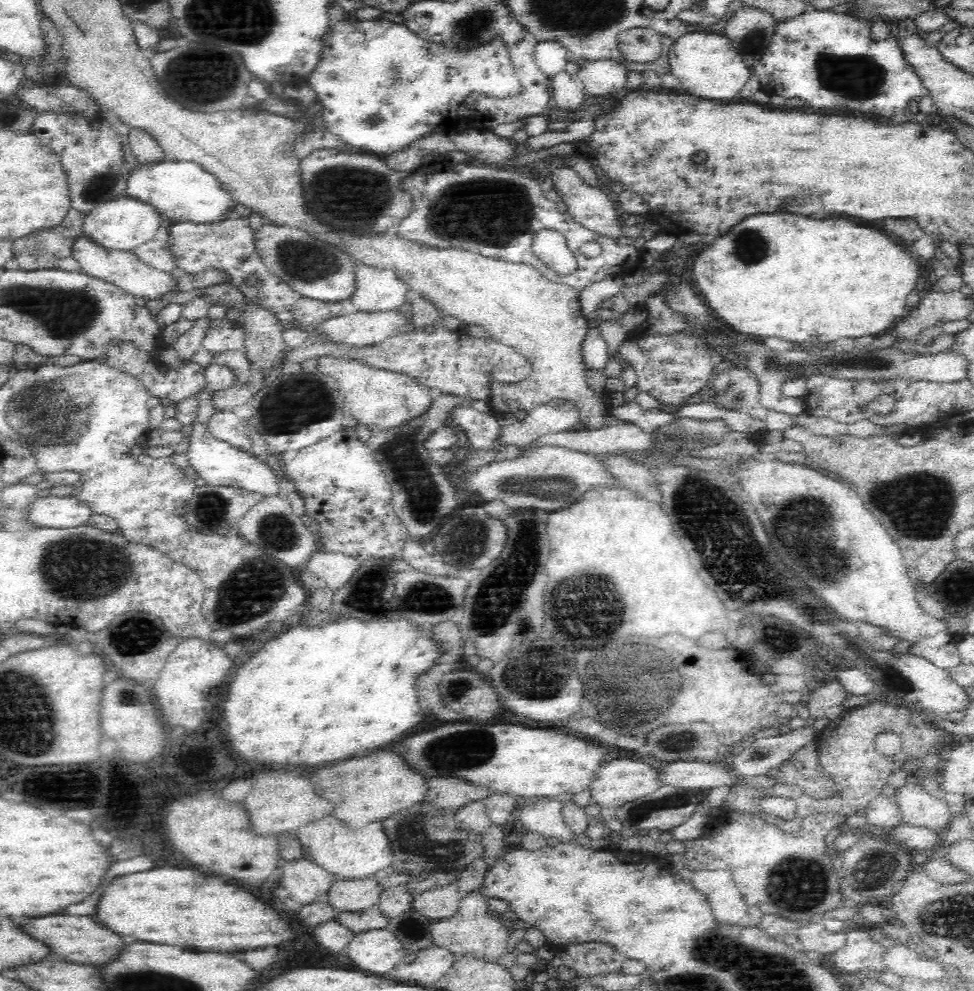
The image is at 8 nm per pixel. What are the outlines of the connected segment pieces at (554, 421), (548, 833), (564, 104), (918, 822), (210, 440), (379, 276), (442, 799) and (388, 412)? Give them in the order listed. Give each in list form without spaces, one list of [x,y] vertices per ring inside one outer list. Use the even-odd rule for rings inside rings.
[[[554,398],[547,403],[535,406],[523,414],[522,420],[516,424],[501,427],[501,435],[505,444],[513,448],[524,447],[536,443],[542,435],[552,437],[557,433],[563,433],[578,429],[581,426],[579,408],[573,400]]]
[[[550,796],[536,802],[520,803],[519,827],[524,831],[538,833],[546,838],[556,837],[560,841],[575,840],[564,822],[561,810],[563,802]]]
[[[562,71],[551,78],[551,87],[552,100],[558,105],[558,108],[579,114],[578,108],[587,97],[580,79],[576,78],[576,76],[571,77]]]
[[[905,782],[896,790],[898,796],[895,799],[901,812],[901,825],[920,826],[942,833],[946,830],[953,816],[944,798],[932,796],[932,802],[922,802],[922,792],[926,790],[920,790],[920,786],[910,782]]]
[[[204,386],[195,396],[199,400],[196,420],[193,422],[193,431],[189,437],[189,464],[193,470],[199,473],[201,478],[205,479],[208,485],[215,487],[240,487],[255,494],[260,494],[263,498],[286,497],[280,495],[282,488],[282,478],[287,478],[284,468],[279,463],[270,465],[266,461],[256,458],[249,450],[242,450],[239,447],[232,446],[230,443],[221,441],[208,432],[208,418],[212,414],[212,408],[215,406],[213,401],[214,391]]]
[[[357,261],[356,292],[352,295],[349,308],[358,311],[392,310],[405,304],[406,294],[411,289],[392,270],[378,269]]]
[[[438,776],[428,778],[428,796],[432,804],[438,804],[438,808],[460,808],[462,804],[470,800],[483,800],[492,794],[491,788],[487,786],[476,786],[465,778],[458,776]]]
[[[325,355],[317,358],[317,371],[324,376],[332,377],[337,382],[348,420],[357,424],[366,424],[371,432],[388,430],[410,418],[416,418],[432,402],[430,388],[418,378],[404,374],[403,371],[374,368],[362,359]]]

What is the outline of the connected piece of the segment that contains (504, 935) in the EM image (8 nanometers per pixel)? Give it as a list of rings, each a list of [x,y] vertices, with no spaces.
[[[478,890],[464,894],[459,902],[459,909],[455,915],[432,921],[431,935],[433,944],[447,947],[448,950],[461,955],[474,954],[488,961],[496,961],[500,954],[506,952],[508,944],[508,930],[500,920],[488,915],[487,897]]]

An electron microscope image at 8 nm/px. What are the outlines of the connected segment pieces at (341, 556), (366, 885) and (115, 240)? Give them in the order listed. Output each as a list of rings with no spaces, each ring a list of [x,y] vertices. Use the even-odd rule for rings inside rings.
[[[318,548],[308,558],[304,568],[307,568],[319,579],[325,580],[329,589],[338,589],[344,586],[356,568],[359,562],[345,552],[326,552]]]
[[[380,875],[362,878],[337,878],[330,887],[328,898],[337,912],[366,910],[379,904],[383,891]]]
[[[127,196],[96,206],[86,214],[82,228],[84,238],[100,248],[108,251],[130,252],[153,240],[163,223],[163,217],[156,213],[152,206]]]

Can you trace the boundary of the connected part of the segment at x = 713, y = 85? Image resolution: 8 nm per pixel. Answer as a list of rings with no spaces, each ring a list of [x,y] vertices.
[[[700,31],[683,34],[672,43],[669,52],[669,72],[680,80],[680,87],[688,94],[706,100],[734,98],[750,78],[748,68],[744,66],[742,58],[730,46],[724,34]]]

